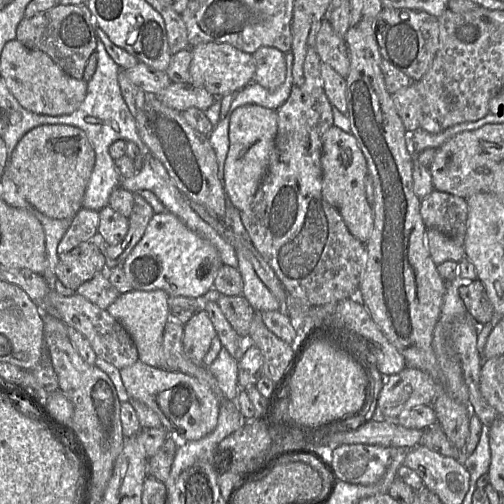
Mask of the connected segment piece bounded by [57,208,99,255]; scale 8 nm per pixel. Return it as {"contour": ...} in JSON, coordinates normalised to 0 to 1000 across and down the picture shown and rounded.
{"contour":[[[161,413],[145,431],[143,442],[121,474],[113,500],[137,500],[157,484],[194,472],[196,419]]]}

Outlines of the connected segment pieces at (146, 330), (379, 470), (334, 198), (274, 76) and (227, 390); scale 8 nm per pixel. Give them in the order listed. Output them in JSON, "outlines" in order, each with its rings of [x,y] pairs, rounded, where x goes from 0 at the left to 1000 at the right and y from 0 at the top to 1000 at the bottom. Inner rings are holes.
{"outlines":[[[[325,575],[250,579],[212,611],[212,619],[224,627],[256,661],[264,673],[276,716],[302,728],[313,728],[319,718],[319,690],[323,659],[329,641],[337,633],[333,603],[335,585]]],[[[683,881],[651,895],[673,952],[734,964],[764,940],[780,893],[748,883]]],[[[665,248],[655,252],[639,270],[637,327],[641,393],[671,415],[696,464],[724,484],[740,452],[740,419],[724,381],[728,321],[704,272]]],[[[520,91],[500,111],[506,123],[502,161],[534,181],[546,181],[565,161],[565,107],[546,93]]],[[[440,687],[425,718],[411,728],[429,750],[448,792],[466,796],[474,780],[472,716]]]]}

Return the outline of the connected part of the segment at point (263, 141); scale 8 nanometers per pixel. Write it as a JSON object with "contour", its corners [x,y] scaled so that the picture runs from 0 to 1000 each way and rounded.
{"contour":[[[490,206],[472,212],[460,224],[454,250],[454,300],[444,327],[446,389],[450,383],[462,407],[476,419],[494,411],[530,343],[538,310],[546,300],[550,260],[550,218]]]}

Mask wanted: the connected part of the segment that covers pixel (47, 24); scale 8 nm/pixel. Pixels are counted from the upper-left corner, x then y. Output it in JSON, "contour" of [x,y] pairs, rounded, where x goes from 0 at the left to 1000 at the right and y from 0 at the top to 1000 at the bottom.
{"contour":[[[115,8],[62,36],[46,36],[32,58],[32,79],[48,91],[93,107],[131,147],[165,157],[167,139],[192,95],[192,71],[171,10]]]}

